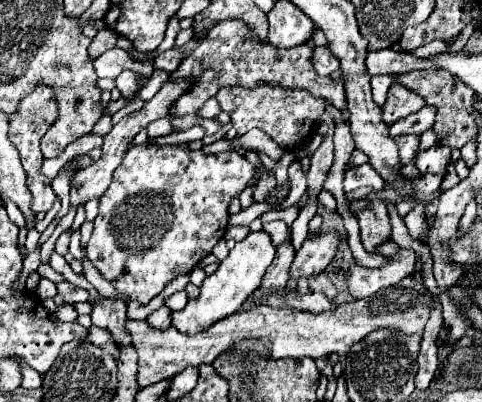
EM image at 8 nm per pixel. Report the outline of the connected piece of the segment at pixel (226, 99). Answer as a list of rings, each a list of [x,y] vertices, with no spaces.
[[[259,83],[257,87],[221,87],[215,95],[219,107],[231,115],[231,123],[237,129],[237,137],[245,135],[249,129],[257,127],[265,131],[279,147],[297,151],[309,143],[309,137],[317,131],[317,121],[325,111],[325,101],[313,97],[305,89],[281,89],[269,83]]]

